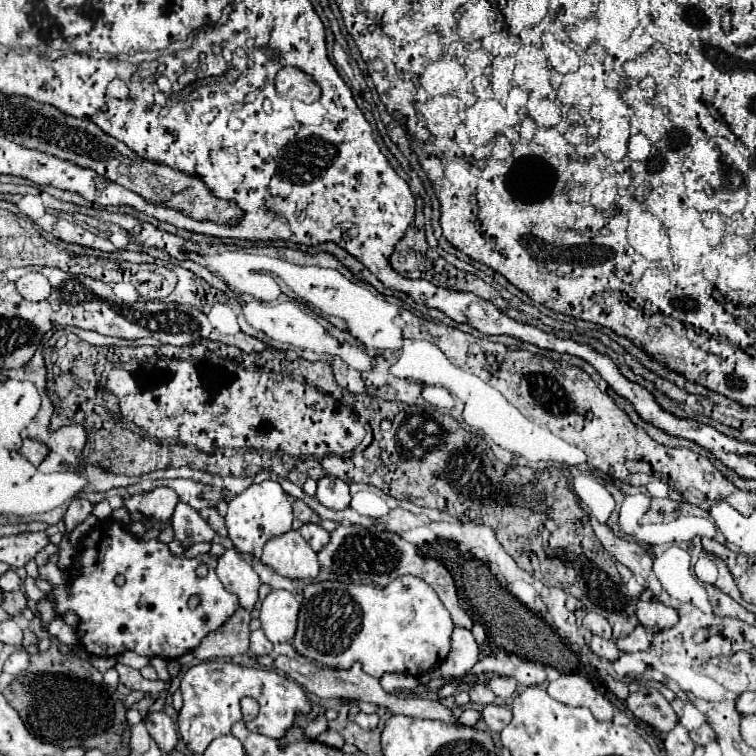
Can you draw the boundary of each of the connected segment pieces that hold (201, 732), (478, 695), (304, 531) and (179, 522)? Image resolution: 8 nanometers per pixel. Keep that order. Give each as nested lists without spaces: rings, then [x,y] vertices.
[[[202,661],[198,665],[192,665],[182,677],[180,691],[184,707],[178,713],[178,729],[190,753],[204,753],[216,737],[228,735],[232,725],[236,721],[242,721],[240,699],[246,695],[254,697],[260,703],[258,717],[246,723],[246,727],[272,739],[282,739],[294,725],[296,715],[308,715],[312,709],[306,691],[288,675],[276,669],[242,667],[228,661]]]
[[[476,683],[470,689],[470,701],[472,703],[478,703],[478,705],[488,705],[488,703],[494,703],[494,693],[486,685]]]
[[[304,523],[298,531],[300,531],[300,535],[308,541],[308,545],[310,545],[314,551],[320,551],[320,549],[328,543],[328,539],[330,539],[328,531],[322,529],[322,527],[316,525],[316,523]]]
[[[178,503],[172,515],[172,529],[176,539],[186,545],[194,545],[194,543],[202,543],[202,541],[212,541],[214,539],[214,531],[212,527],[200,517],[198,511],[194,511],[192,507],[186,507],[186,503]]]

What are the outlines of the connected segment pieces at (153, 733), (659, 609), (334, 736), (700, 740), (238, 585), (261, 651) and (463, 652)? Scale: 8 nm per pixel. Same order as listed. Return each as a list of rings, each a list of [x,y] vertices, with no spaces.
[[[164,711],[148,713],[146,715],[146,729],[162,753],[174,751],[174,747],[178,743],[178,733],[176,733],[174,721]]]
[[[638,601],[636,603],[636,615],[640,623],[648,629],[658,627],[658,629],[668,629],[678,621],[678,611],[672,607],[666,607],[660,601]]]
[[[327,729],[323,733],[321,733],[316,738],[316,741],[322,744],[325,744],[327,746],[330,746],[332,748],[337,748],[337,749],[342,748],[342,746],[345,743],[341,735],[339,735],[338,733],[330,729]]]
[[[702,725],[698,731],[692,733],[692,741],[694,741],[696,745],[706,745],[706,743],[712,741],[712,739],[714,739],[714,731],[712,731],[708,725]]]
[[[226,549],[224,555],[218,557],[216,573],[224,589],[238,595],[240,607],[252,611],[258,601],[258,587],[260,587],[260,579],[252,569],[252,565],[244,561],[244,557],[236,549]]]
[[[262,629],[252,631],[252,635],[250,635],[250,651],[256,653],[256,655],[268,655],[272,651],[272,643],[266,639]]]
[[[454,627],[452,633],[452,653],[440,665],[442,679],[458,679],[466,675],[478,661],[478,645],[470,629]]]

